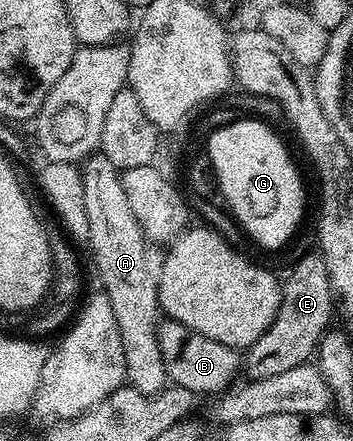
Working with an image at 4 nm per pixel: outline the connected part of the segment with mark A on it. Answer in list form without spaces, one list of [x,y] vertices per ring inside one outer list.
[[[97,151],[80,166],[83,175],[83,204],[87,207],[89,240],[87,248],[93,252],[97,273],[101,276],[104,296],[109,298],[111,311],[115,311],[115,323],[119,327],[119,339],[123,339],[125,375],[130,386],[148,395],[156,394],[167,385],[163,355],[159,351],[157,327],[162,316],[159,303],[162,258],[157,257],[154,246],[145,238],[131,203],[123,192],[121,174]]]

